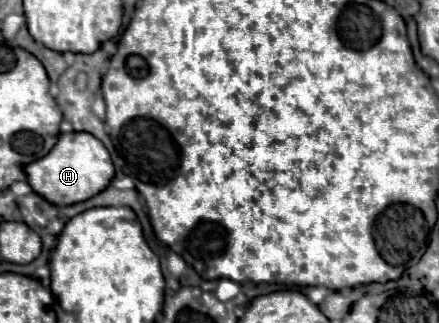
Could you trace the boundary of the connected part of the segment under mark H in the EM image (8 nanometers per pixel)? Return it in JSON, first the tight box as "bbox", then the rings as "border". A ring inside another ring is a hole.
{"bbox":[24,132,114,206],"border":[[[88,132],[60,134],[56,146],[44,158],[28,164],[24,172],[32,190],[56,206],[68,206],[88,200],[102,192],[114,178],[114,166],[108,150],[98,138]]]}

